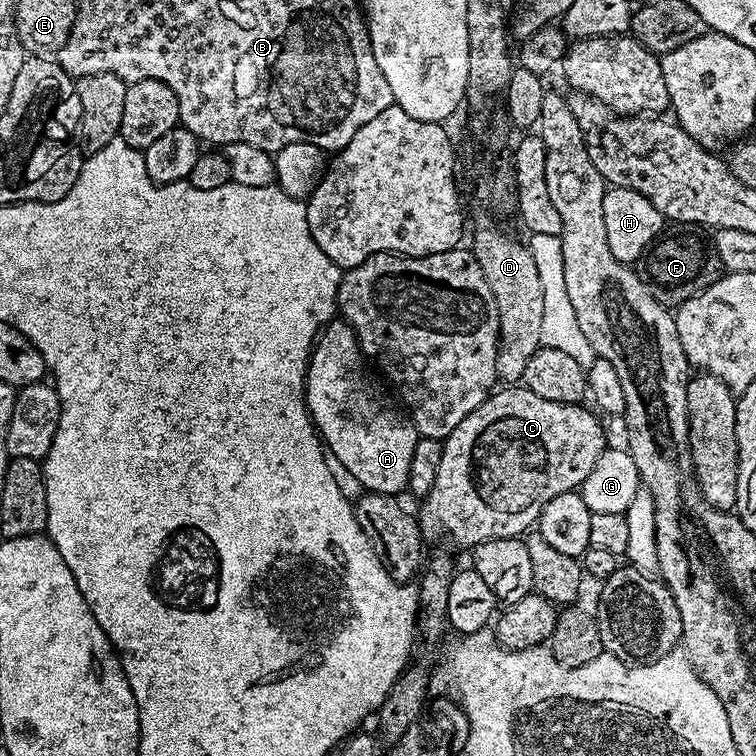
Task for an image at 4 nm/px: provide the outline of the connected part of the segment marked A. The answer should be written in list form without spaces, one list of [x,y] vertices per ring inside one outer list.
[[[333,318],[324,325],[320,335],[316,337],[312,357],[308,359],[308,379],[304,386],[304,398],[308,401],[312,423],[315,424],[327,451],[332,452],[335,458],[358,478],[364,490],[381,492],[383,496],[396,496],[400,491],[403,493],[407,489],[418,433],[411,419],[399,407],[392,408],[387,394],[384,393],[385,385],[379,379],[376,381],[368,373],[367,367],[369,368],[369,365],[360,348],[355,328],[351,328],[343,318]]]

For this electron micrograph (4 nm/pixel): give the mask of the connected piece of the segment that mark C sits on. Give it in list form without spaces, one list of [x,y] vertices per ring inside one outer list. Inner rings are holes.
[[[525,386],[504,387],[508,388],[493,391],[444,437],[442,462],[438,462],[434,486],[430,486],[418,511],[420,534],[425,541],[445,536],[458,547],[471,550],[494,538],[523,537],[539,521],[546,502],[558,498],[558,494],[577,491],[586,474],[594,470],[594,462],[604,453],[606,441],[601,417],[591,407],[540,398]]]

